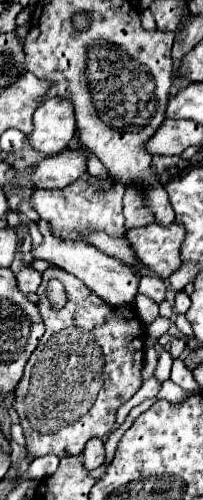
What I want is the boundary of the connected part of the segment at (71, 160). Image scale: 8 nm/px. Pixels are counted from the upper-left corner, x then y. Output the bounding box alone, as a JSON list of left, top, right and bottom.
[31,151,87,189]

